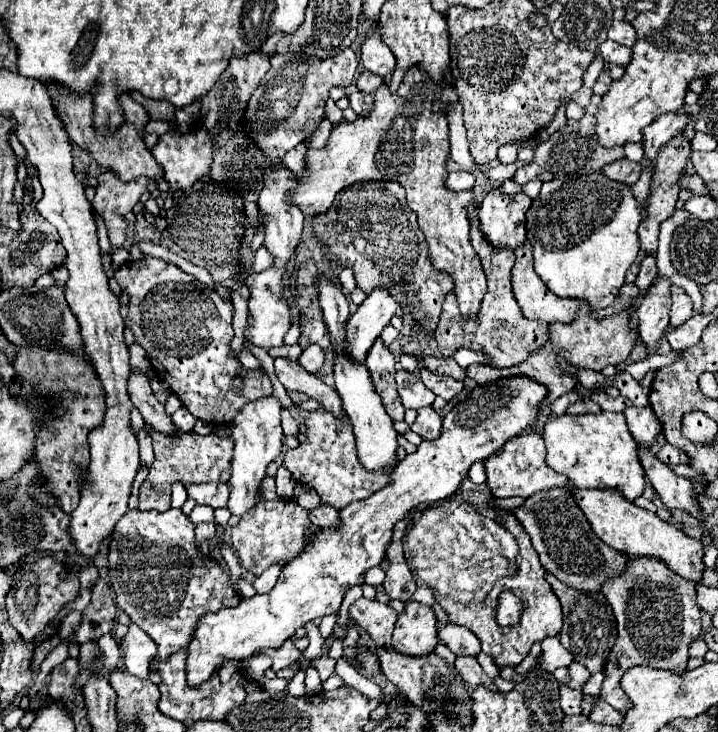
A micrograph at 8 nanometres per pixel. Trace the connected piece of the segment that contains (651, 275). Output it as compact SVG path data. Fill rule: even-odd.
M647 255L647 257L643 257L643 261L641 261L641 271L639 271L637 281L635 281L635 285L637 285L639 291L641 291L641 295L647 293L647 289L649 289L649 287L653 285L653 281L655 281L655 277L657 277L655 255Z

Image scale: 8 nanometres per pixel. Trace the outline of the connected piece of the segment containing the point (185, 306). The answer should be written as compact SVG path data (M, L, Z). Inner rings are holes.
M147 255L119 267L115 271L115 281L129 297L125 325L147 351L157 379L163 381L197 419L213 425L229 423L247 401L273 393L271 381L263 371L247 371L241 363L229 359L233 309L217 291L201 285L177 265ZM239 373L243 375L241 391L231 385L231 379Z

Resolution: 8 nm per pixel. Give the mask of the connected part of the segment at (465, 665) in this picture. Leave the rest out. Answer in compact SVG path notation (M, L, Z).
M457 657L457 659L455 659L455 669L459 671L459 675L463 677L463 681L465 681L469 687L475 687L475 685L483 683L483 685L487 685L489 689L495 689L495 691L497 691L493 679L489 679L489 677L483 673L483 669L481 669L481 665L477 663L475 657Z

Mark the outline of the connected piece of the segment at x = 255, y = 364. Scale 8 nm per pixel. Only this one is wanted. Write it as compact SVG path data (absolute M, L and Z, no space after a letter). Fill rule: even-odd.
M243 346L243 351L239 353L239 360L247 369L261 369L260 362L247 350L245 346Z

